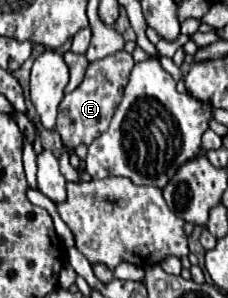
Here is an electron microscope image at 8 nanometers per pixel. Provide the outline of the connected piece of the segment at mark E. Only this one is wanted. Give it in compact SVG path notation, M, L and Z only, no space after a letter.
M124 50L114 52L102 60L92 62L86 70L86 78L82 80L82 84L74 92L64 96L64 100L58 106L56 128L62 136L64 146L70 152L74 152L74 148L78 144L88 146L94 138L98 138L102 132L106 132L106 128L114 116L114 110L118 106L118 100L122 100L122 92L130 78L132 66L134 66L134 60L128 52L124 52Z

